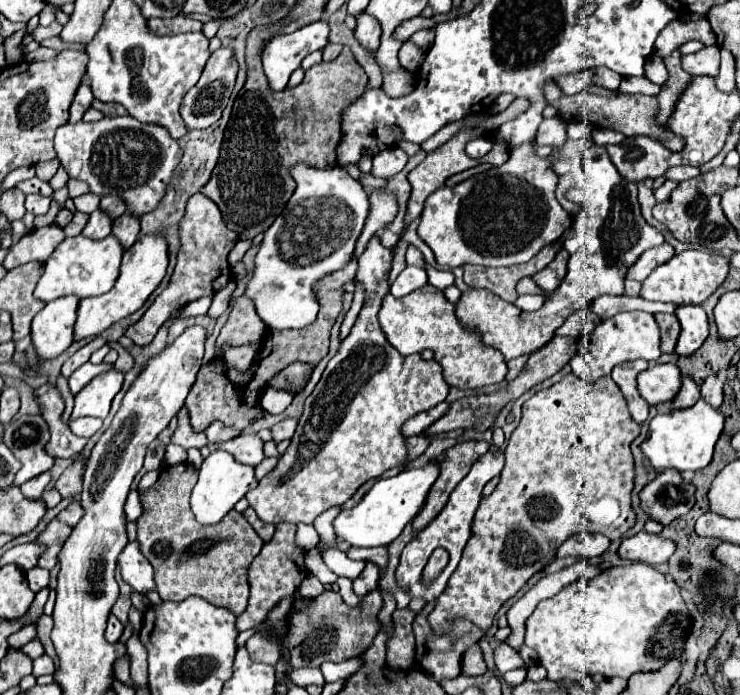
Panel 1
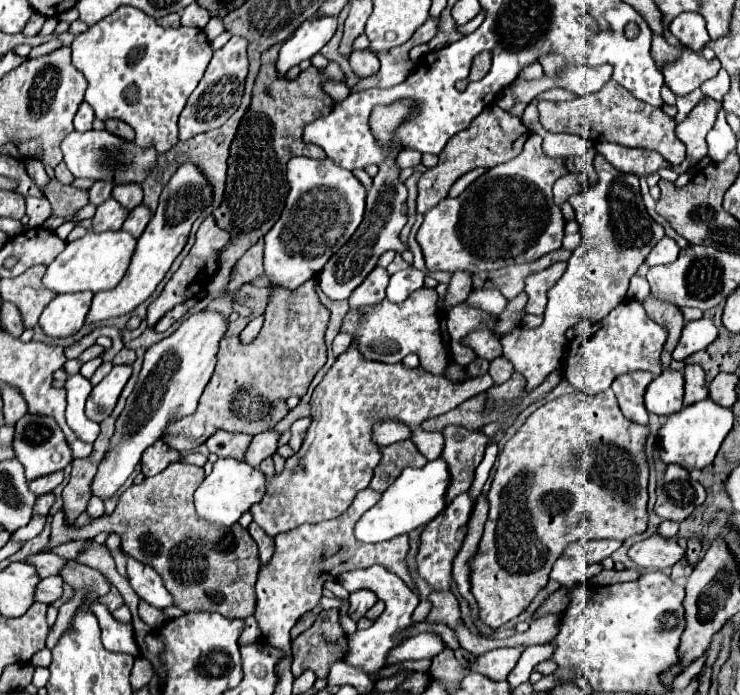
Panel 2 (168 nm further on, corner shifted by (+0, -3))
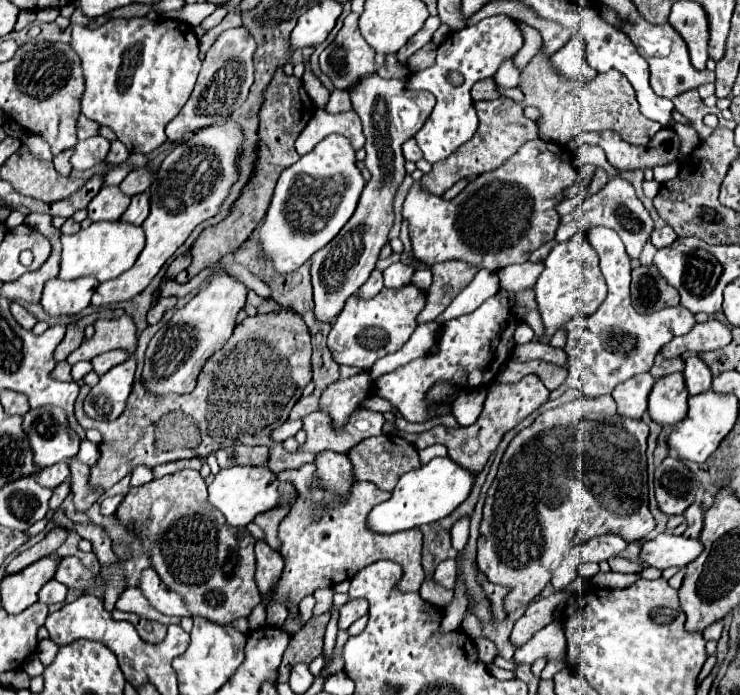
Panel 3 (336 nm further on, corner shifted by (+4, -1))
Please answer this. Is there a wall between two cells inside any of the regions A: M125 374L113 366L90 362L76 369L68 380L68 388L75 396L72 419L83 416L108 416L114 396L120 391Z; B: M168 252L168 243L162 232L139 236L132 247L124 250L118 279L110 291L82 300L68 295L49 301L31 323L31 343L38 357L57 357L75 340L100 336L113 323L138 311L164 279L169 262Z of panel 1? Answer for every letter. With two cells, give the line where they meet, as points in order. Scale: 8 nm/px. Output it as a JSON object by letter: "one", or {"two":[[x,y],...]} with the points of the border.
{"A":{"two":[[113,368],[99,372],[74,395]]},"B":{"two":[[80,300],[77,305],[74,323],[73,336],[75,339]]}}

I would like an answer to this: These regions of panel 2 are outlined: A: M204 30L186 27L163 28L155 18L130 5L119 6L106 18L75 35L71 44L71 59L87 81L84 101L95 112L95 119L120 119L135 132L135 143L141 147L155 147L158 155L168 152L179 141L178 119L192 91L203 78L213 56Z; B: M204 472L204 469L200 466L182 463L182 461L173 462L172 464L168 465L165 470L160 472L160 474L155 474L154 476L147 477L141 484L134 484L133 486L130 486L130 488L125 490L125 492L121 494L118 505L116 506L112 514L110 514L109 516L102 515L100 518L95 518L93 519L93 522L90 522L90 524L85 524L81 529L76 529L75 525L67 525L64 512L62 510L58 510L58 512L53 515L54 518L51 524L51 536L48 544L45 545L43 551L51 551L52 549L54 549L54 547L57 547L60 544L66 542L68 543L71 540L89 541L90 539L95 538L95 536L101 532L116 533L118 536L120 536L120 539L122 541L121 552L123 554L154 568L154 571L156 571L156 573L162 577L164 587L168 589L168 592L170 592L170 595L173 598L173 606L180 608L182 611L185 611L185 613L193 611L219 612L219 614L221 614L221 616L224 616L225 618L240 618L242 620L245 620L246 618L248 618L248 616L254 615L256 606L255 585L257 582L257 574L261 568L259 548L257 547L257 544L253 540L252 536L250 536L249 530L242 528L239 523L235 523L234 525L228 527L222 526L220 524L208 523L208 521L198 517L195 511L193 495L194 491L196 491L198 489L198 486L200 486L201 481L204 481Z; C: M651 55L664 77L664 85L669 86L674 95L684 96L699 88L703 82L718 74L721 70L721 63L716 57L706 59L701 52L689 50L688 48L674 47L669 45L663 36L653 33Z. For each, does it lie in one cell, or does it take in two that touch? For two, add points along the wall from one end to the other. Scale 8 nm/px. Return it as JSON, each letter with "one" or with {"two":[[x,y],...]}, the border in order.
{"A":"one","B":"one","C":{"two":[[683,48],[677,58],[668,62],[660,69]]}}

